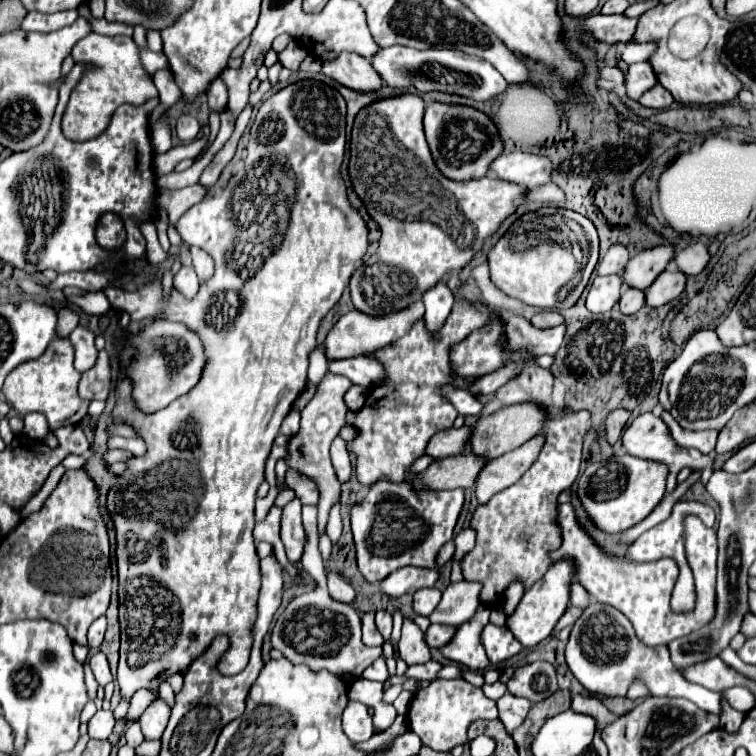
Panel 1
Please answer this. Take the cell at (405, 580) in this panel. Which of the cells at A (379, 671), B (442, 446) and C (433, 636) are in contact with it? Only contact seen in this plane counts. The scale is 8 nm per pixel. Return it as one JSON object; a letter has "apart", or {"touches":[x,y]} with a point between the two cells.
{"A":"apart","B":"apart","C":"apart"}

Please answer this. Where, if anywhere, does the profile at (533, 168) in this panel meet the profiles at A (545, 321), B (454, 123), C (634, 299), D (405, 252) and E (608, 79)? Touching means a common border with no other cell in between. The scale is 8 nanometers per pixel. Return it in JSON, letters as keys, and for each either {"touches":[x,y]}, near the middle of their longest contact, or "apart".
{"A":"apart","B":{"touches":[494,161]},"C":"apart","D":{"touches":[509,181]},"E":"apart"}

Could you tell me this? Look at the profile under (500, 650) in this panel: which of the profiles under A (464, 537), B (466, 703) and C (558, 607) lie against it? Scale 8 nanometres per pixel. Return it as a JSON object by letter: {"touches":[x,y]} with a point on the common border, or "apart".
{"A":"apart","B":"apart","C":{"touches":[515,637]}}

